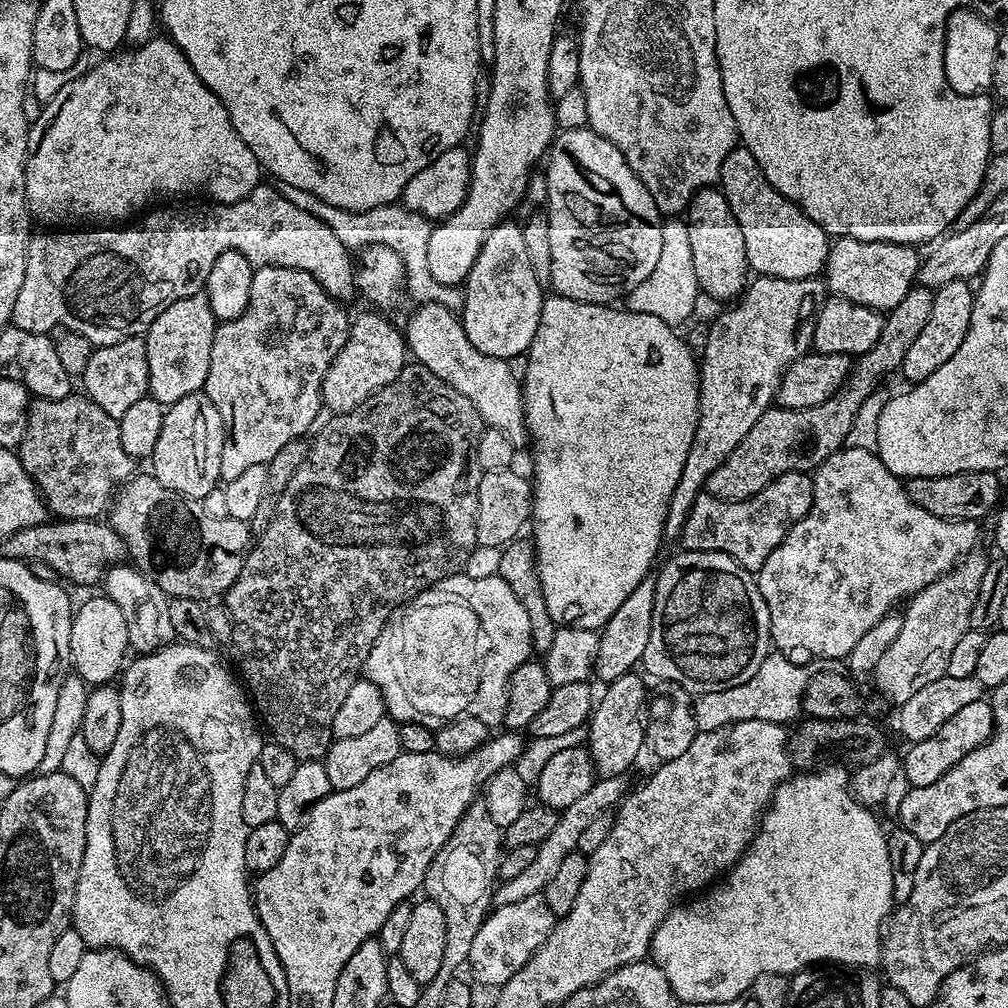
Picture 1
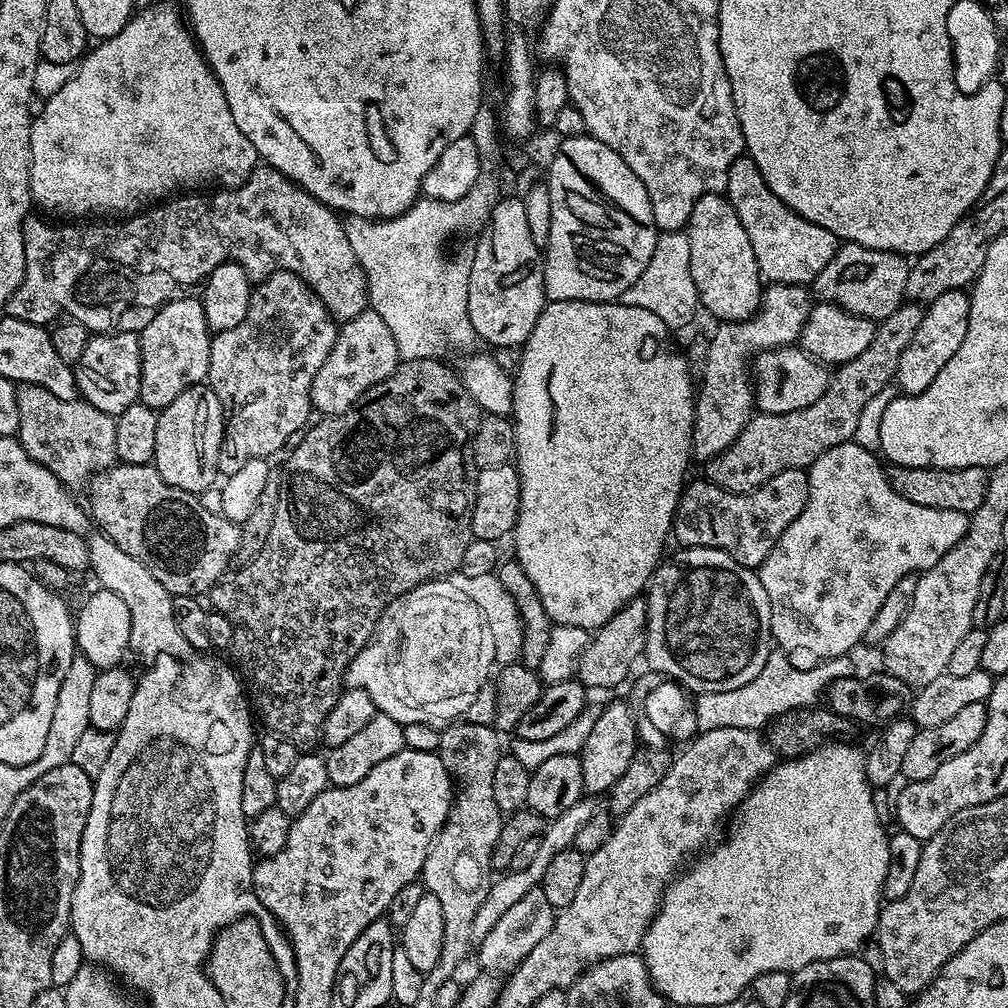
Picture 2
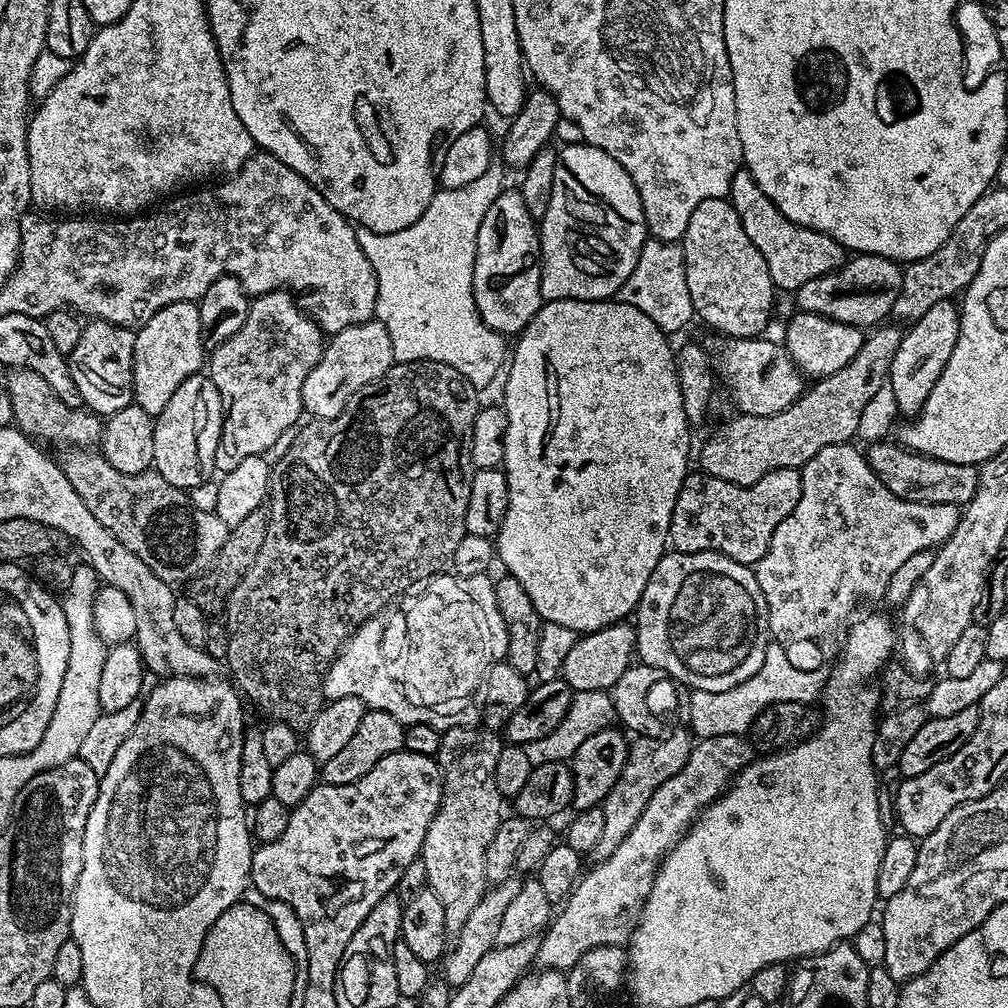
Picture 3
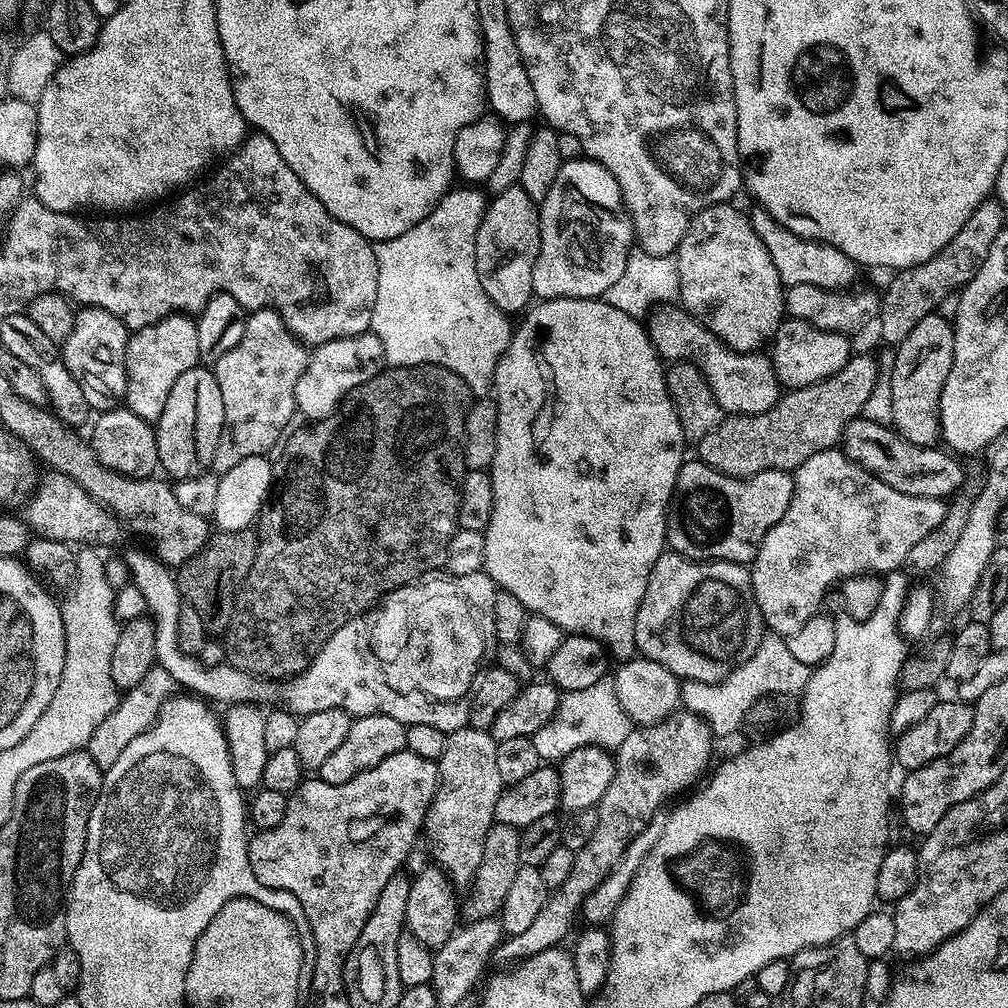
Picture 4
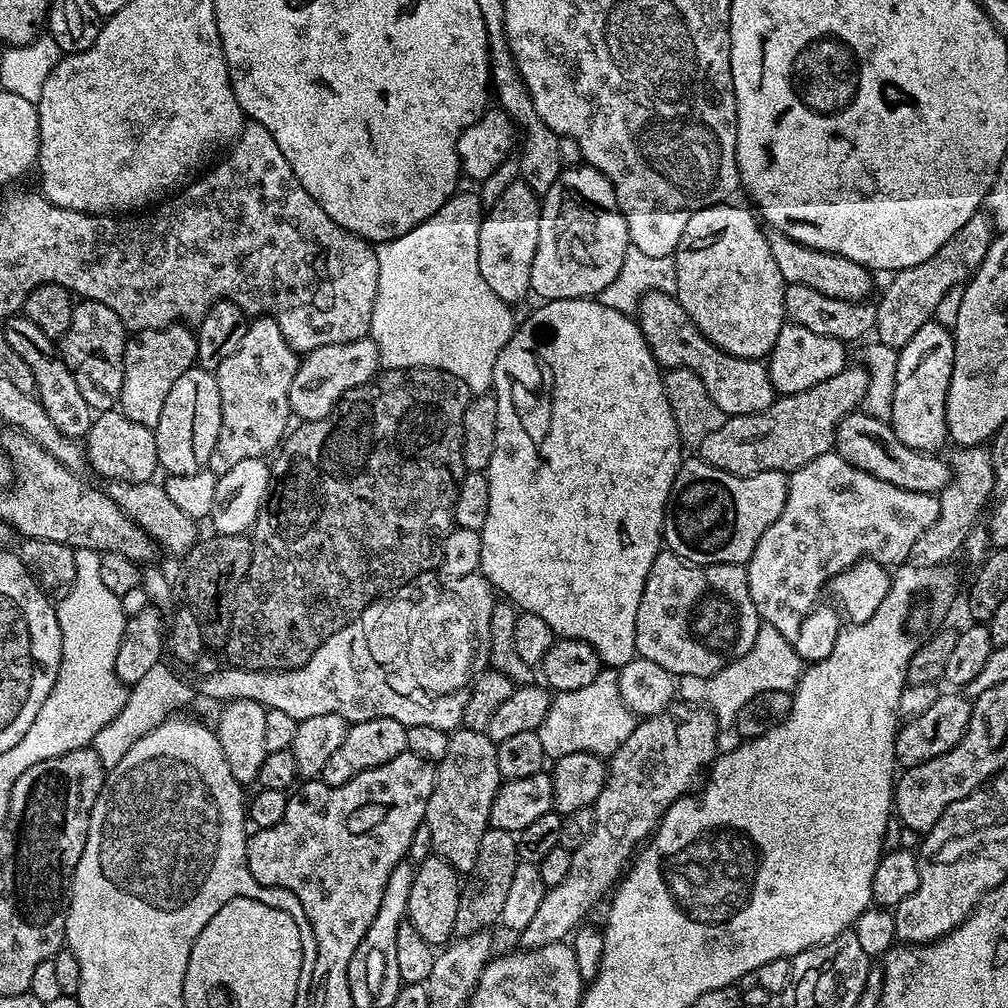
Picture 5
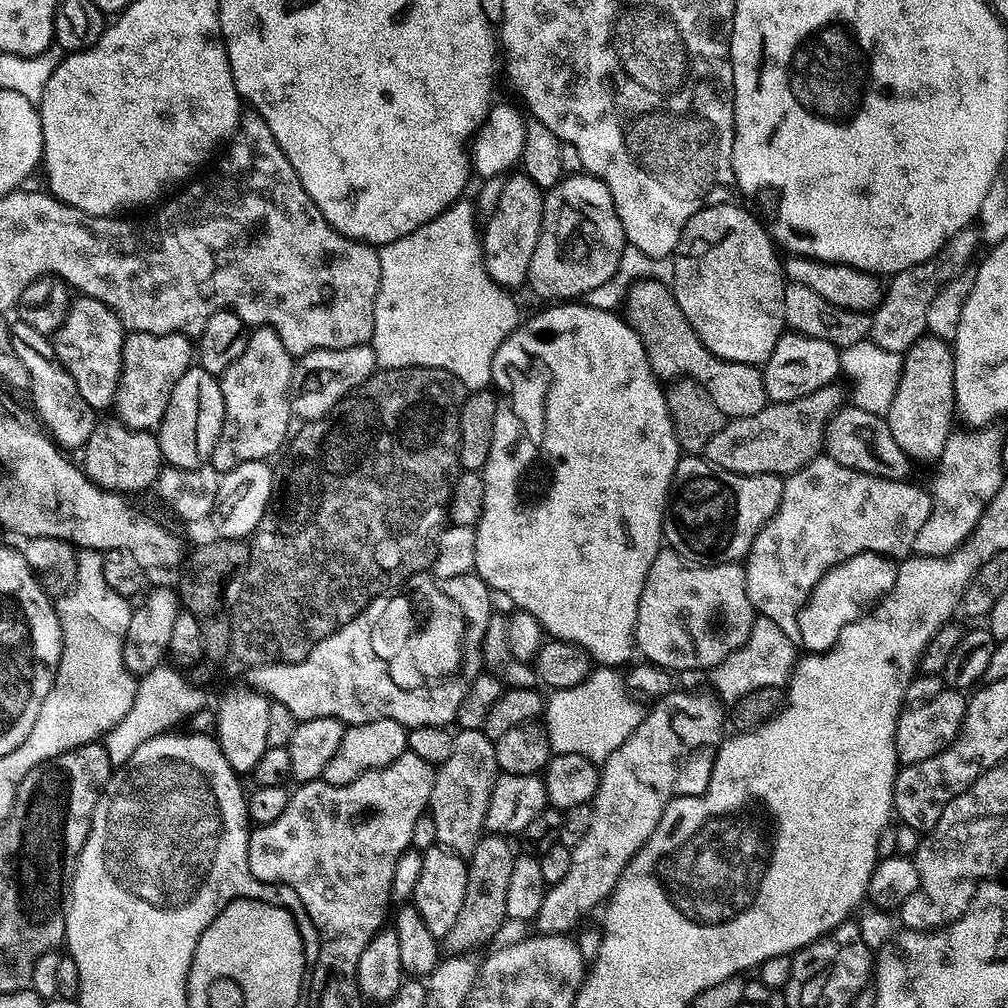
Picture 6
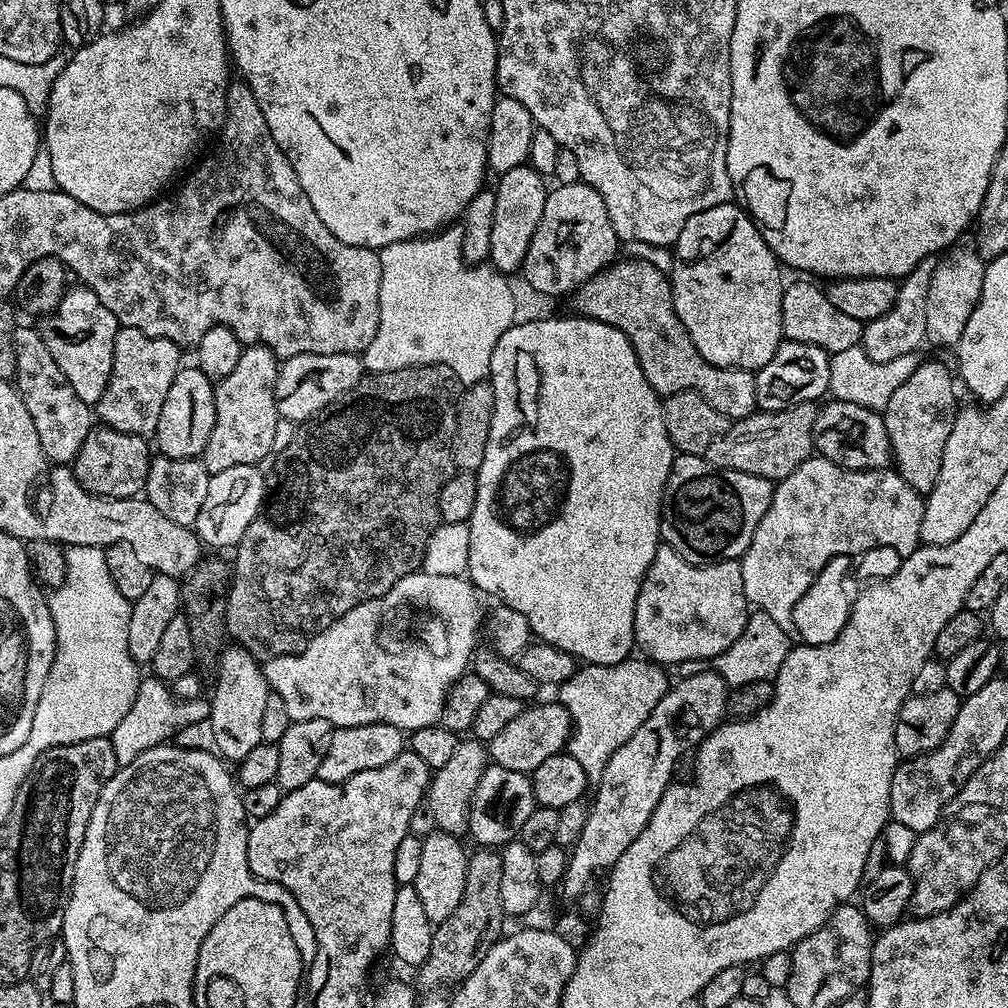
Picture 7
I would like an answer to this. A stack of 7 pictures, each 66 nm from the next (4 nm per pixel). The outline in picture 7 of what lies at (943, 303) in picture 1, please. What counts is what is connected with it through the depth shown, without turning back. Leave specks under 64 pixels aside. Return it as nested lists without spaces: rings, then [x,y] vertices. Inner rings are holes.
[[[936,360],[929,364],[917,363],[910,378],[890,394],[890,402],[886,402],[882,415],[890,438],[894,468],[915,492],[927,494],[934,490],[942,470],[942,450],[946,450],[957,411],[952,376],[947,366]]]

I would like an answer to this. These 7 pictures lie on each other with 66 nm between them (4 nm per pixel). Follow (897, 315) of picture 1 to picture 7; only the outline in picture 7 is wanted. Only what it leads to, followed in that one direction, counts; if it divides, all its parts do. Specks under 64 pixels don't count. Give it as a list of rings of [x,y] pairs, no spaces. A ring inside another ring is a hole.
[[[815,403],[790,406],[784,412],[759,410],[741,420],[731,421],[729,430],[710,446],[706,454],[709,464],[720,470],[745,472],[779,482],[794,474],[802,462],[813,455],[814,422],[818,408]]]

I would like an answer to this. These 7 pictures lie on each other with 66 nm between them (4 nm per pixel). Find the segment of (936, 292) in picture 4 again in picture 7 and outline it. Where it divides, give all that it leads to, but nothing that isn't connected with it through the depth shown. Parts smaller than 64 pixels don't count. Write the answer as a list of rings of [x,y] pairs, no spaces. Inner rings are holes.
[[[935,259],[924,260],[909,276],[903,277],[896,305],[882,318],[874,318],[864,324],[862,347],[875,364],[894,362],[896,358],[919,353],[920,344],[925,343],[926,296],[929,293],[931,276],[937,265]]]

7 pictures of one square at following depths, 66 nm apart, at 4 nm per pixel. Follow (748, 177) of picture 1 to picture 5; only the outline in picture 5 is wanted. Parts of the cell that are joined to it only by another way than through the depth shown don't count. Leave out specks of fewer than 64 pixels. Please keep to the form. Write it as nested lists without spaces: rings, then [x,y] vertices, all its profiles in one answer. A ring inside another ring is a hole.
[[[775,230],[769,231],[767,238],[770,254],[774,254],[778,270],[782,270],[785,285],[810,286],[810,290],[818,290],[818,294],[826,294],[826,298],[842,298],[855,304],[867,301],[871,297],[868,295],[872,292],[873,273],[858,262],[850,262],[850,258],[796,244]]]

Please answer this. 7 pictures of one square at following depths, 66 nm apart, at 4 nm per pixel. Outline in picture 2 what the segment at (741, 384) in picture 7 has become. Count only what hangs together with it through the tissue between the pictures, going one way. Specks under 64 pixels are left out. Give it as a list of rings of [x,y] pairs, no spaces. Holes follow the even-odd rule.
[[[785,346],[766,348],[755,353],[750,376],[754,381],[755,407],[760,412],[786,414],[790,410],[802,410],[814,402],[818,402],[818,398],[822,398],[826,383],[826,368],[819,360],[813,360],[803,348]]]

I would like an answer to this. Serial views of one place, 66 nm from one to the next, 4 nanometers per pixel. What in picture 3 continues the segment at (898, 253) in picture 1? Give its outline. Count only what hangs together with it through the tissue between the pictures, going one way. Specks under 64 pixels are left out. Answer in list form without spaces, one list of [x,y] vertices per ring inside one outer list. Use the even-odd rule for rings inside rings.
[[[856,254],[851,258],[845,259],[842,267],[835,268],[830,274],[824,274],[818,278],[810,278],[806,282],[802,282],[802,286],[797,288],[794,293],[794,299],[796,299],[795,307],[801,312],[818,314],[819,316],[830,318],[834,322],[853,324],[858,329],[868,330],[881,322],[887,321],[884,319],[889,319],[892,316],[892,307],[900,293],[903,277],[901,265],[897,261],[887,260],[881,256]]]

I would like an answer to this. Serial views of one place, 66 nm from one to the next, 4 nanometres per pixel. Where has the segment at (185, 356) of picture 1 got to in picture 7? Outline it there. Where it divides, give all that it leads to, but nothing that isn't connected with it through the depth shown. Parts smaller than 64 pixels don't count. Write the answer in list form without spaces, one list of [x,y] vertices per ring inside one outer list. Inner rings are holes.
[[[117,327],[110,382],[106,382],[106,390],[102,390],[102,398],[94,406],[99,423],[105,428],[122,430],[122,434],[155,437],[166,394],[182,367],[180,352],[181,345],[166,338],[154,338],[142,334],[142,330]]]

